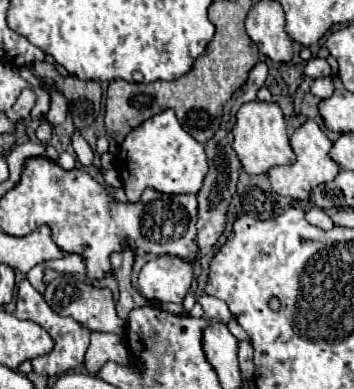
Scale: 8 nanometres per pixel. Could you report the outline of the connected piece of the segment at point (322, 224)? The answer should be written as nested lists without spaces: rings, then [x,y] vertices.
[[[310,207],[310,209],[306,211],[306,219],[308,219],[312,225],[320,227],[320,229],[332,229],[332,227],[334,227],[332,219],[328,217],[328,213],[326,213],[324,209],[316,209],[316,207]]]

